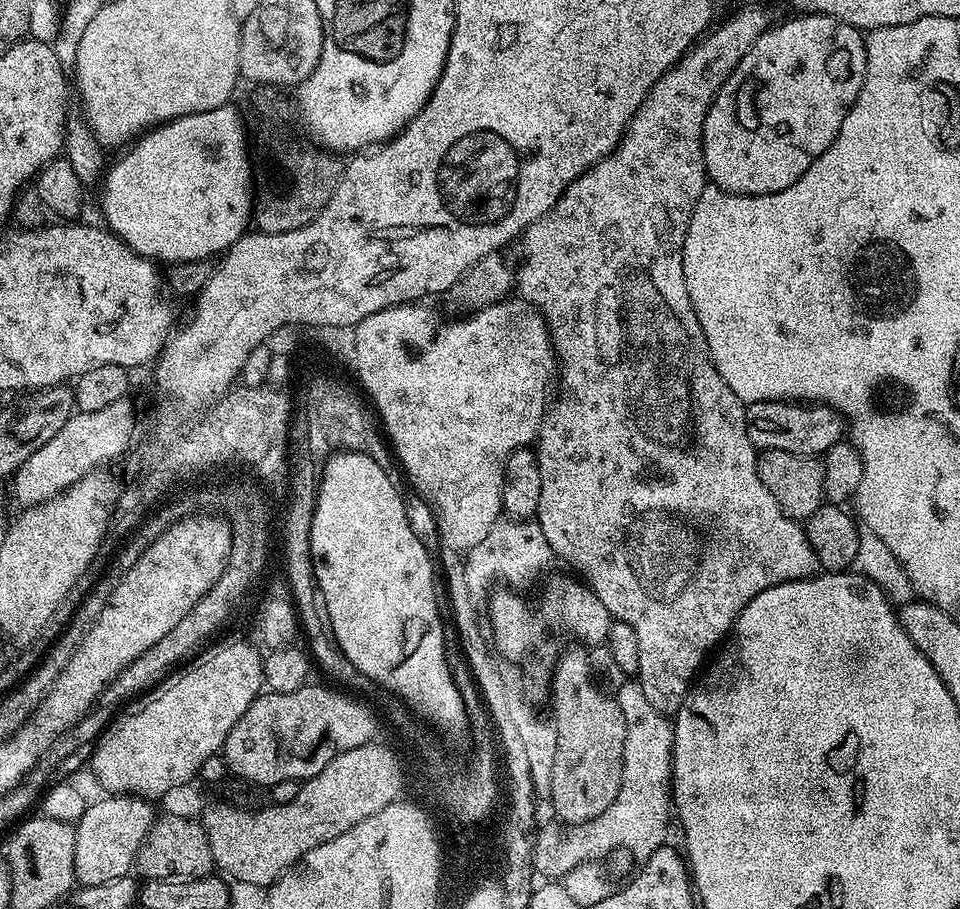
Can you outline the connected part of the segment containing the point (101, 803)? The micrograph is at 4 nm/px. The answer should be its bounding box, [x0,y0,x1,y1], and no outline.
[74,794,158,886]

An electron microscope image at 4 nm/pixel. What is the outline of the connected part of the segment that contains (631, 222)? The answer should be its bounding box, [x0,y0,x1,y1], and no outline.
[514,4,821,714]

